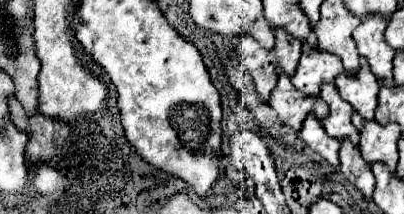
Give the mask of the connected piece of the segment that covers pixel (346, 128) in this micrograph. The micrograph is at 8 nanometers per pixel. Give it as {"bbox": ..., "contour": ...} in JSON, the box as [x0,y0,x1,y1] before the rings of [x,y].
{"bbox":[321,85,359,145],"contour":[[[323,85],[321,89],[321,99],[329,105],[331,113],[327,117],[327,121],[323,121],[323,127],[325,131],[343,141],[343,139],[349,139],[353,145],[357,145],[359,141],[359,131],[355,129],[355,125],[351,123],[351,117],[353,117],[353,109],[351,105],[347,105],[347,101],[343,101],[335,89],[335,85]]]}

